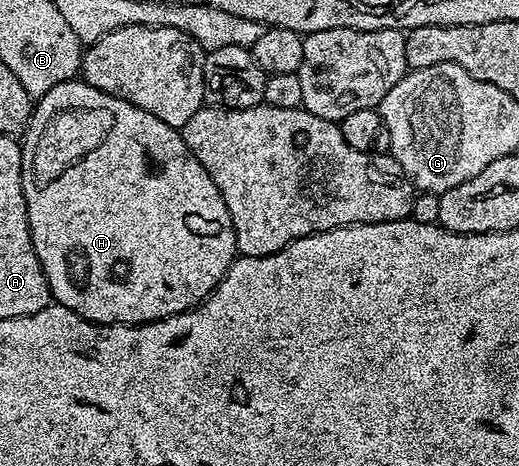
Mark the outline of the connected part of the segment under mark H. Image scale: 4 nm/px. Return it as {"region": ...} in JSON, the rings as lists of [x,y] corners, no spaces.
{"region":[[[75,78],[60,82],[52,86],[48,94],[37,97],[25,136],[38,136],[38,132],[42,132],[42,120],[46,120],[46,104],[66,104],[66,108],[110,108],[110,112],[114,112],[114,120],[118,120],[118,128],[114,128],[114,136],[110,136],[110,144],[106,144],[102,152],[94,152],[94,156],[90,156],[86,164],[78,164],[74,172],[66,172],[66,176],[62,176],[58,184],[50,184],[46,192],[30,192],[30,197],[26,200],[32,246],[36,250],[36,258],[40,258],[40,266],[44,270],[44,278],[50,287],[51,297],[68,310],[80,314],[85,320],[91,320],[93,324],[151,324],[154,320],[163,320],[186,312],[190,308],[197,308],[226,276],[226,271],[239,255],[239,250],[228,206],[224,206],[224,198],[220,190],[216,190],[216,182],[208,178],[208,170],[204,170],[204,166],[196,162],[196,158],[182,141],[181,131],[160,122],[160,118],[148,114],[148,110],[140,110],[140,106],[132,106],[112,94],[104,94],[88,86],[85,80]]]}

